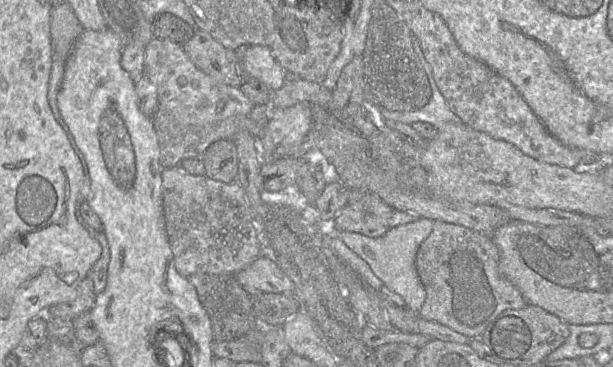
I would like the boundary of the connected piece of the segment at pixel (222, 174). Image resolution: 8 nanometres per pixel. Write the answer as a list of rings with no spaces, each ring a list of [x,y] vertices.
[[[230,139],[211,143],[202,155],[205,175],[217,181],[231,183],[236,181],[238,157],[236,146]]]

